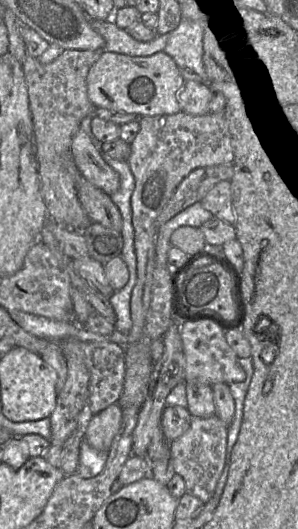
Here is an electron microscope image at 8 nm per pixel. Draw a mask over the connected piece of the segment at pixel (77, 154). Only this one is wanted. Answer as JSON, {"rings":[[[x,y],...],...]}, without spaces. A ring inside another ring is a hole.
{"rings":[[[81,128],[71,141],[73,161],[81,175],[107,194],[114,193],[120,185],[118,173],[104,160],[96,149],[94,140]]]}

